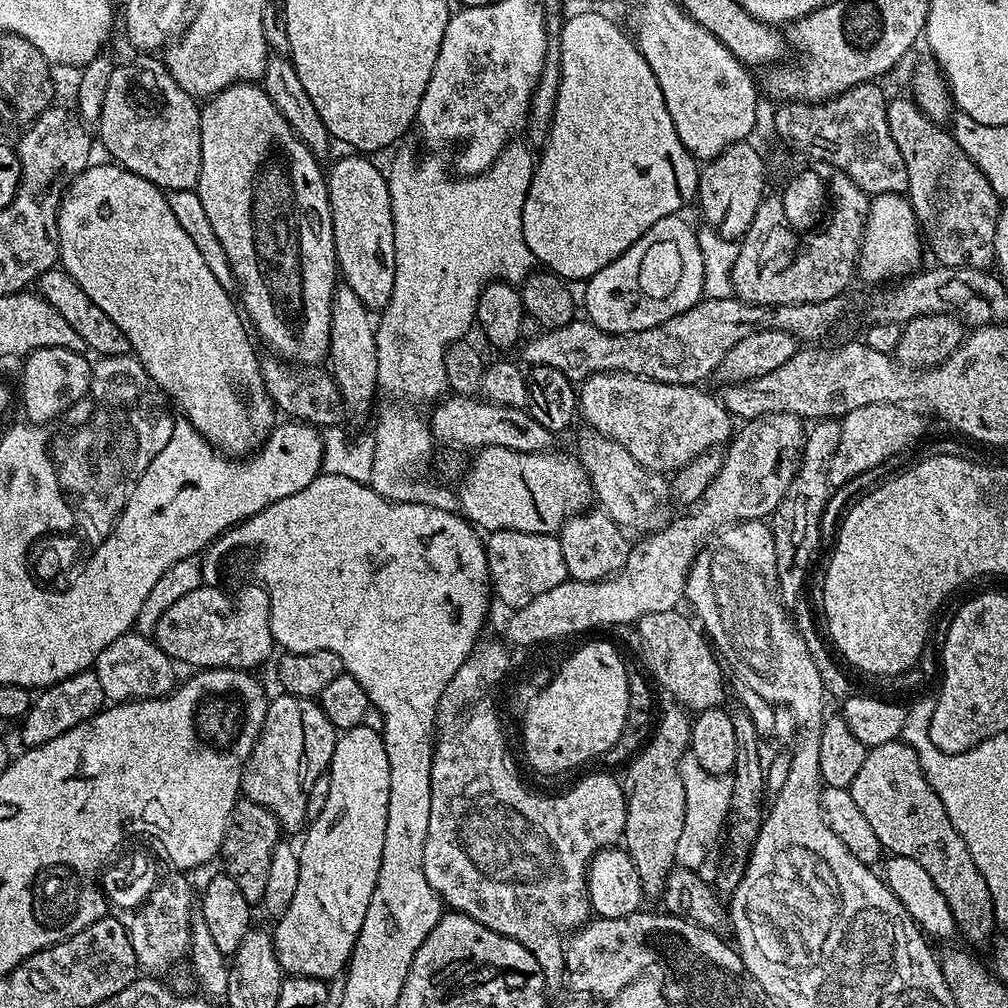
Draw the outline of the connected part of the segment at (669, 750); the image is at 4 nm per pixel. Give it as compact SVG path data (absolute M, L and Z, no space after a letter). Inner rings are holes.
M671 707L665 710L661 720L659 717L650 739L627 765L628 773L622 776L626 800L626 826L622 837L622 847L628 853L630 862L634 862L634 870L638 870L638 882L642 882L644 900L648 902L659 901L664 895L666 878L673 868L677 867L678 838L682 834L682 822L686 822L686 789L682 786L680 763L692 743L692 720L683 707Z

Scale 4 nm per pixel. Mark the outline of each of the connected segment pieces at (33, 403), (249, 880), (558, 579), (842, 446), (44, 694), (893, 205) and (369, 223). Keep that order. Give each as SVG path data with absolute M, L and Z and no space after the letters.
M43 348L34 350L29 356L23 357L24 369L20 372L20 392L18 388L18 400L24 403L24 412L33 424L44 424L61 416L67 408L74 406L78 401L89 395L92 387L92 366L87 355L74 350L62 350L61 348Z
M239 799L232 811L232 821L224 835L220 847L219 859L224 860L223 871L234 878L242 898L253 906L259 905L266 894L267 871L270 870L270 858L274 855L274 846L281 843L282 829L278 818L270 814L264 806L258 806L253 800Z
M498 530L487 533L486 547L491 591L508 610L530 606L538 594L546 594L546 590L554 590L554 586L569 579L566 562L562 558L562 546L555 535Z
M871 404L850 410L840 420L841 441L830 461L829 482L838 490L843 484L859 478L863 472L887 462L891 456L908 448L924 432L924 420L904 404Z
M95 670L79 672L62 682L37 691L30 710L18 724L23 747L37 748L46 742L54 742L54 738L62 738L66 730L74 730L74 726L94 718L94 714L98 714L105 707L102 685L98 682L98 674Z
M894 192L892 194L882 194L881 196L872 196L868 205L868 216L864 219L864 237L860 243L859 279L886 280L890 276L904 278L915 273L921 267L920 244L922 248L922 229L916 223L916 215L907 195Z
M348 154L326 172L336 266L343 283L370 310L383 310L394 294L394 218L388 177L364 154Z

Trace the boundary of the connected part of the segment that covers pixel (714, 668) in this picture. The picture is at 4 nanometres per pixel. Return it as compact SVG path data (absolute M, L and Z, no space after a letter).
M671 608L658 614L646 614L636 621L634 631L644 643L644 660L648 663L651 679L655 683L657 680L676 699L673 701L677 705L697 713L719 708L725 703L724 676L720 673L721 661L707 635L689 620L680 610Z

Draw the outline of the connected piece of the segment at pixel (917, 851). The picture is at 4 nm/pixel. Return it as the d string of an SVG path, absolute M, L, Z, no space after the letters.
M899 739L870 748L850 791L858 810L862 810L866 822L870 822L874 834L878 834L881 849L918 862L918 866L930 874L934 886L938 886L938 894L942 894L946 906L950 906L957 933L972 944L990 939L992 931L998 928L990 886L986 886L986 878L982 878L978 866L974 866L974 858L970 858L962 834L954 830L954 822L950 822L942 798L938 798L930 786L918 762L918 754L914 754L911 746Z

